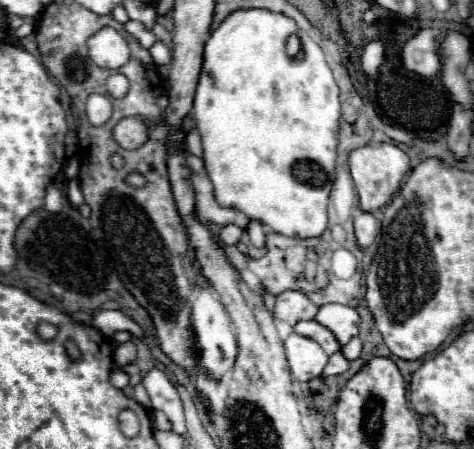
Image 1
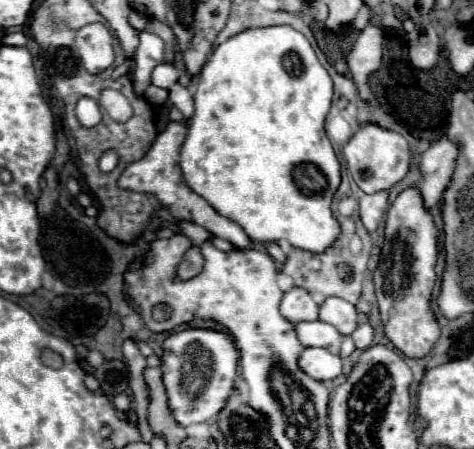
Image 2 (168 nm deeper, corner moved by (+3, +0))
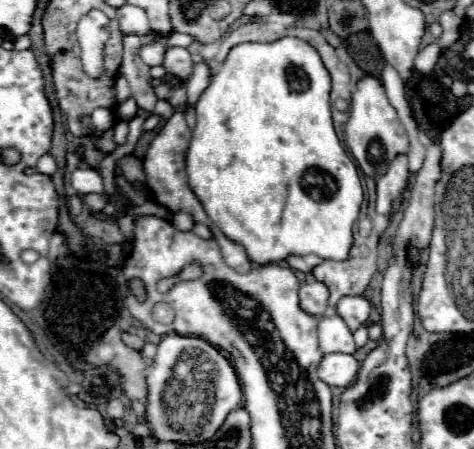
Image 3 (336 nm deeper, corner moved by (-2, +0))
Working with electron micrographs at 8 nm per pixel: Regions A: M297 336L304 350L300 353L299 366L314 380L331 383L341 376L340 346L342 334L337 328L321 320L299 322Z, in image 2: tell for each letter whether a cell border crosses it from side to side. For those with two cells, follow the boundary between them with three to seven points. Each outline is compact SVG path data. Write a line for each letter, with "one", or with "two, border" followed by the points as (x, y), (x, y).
A: two, border (304, 347), (324, 347), (332, 353), (339, 355)

